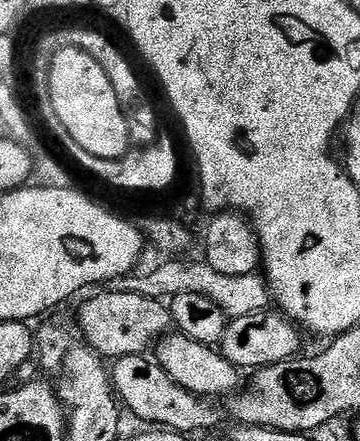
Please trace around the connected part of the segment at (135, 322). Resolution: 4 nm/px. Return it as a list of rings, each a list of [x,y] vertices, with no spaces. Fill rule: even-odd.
[[[104,290],[98,291],[98,296],[91,297],[78,310],[75,324],[89,349],[109,362],[148,353],[171,328],[169,309],[162,301],[143,294],[107,293]]]

